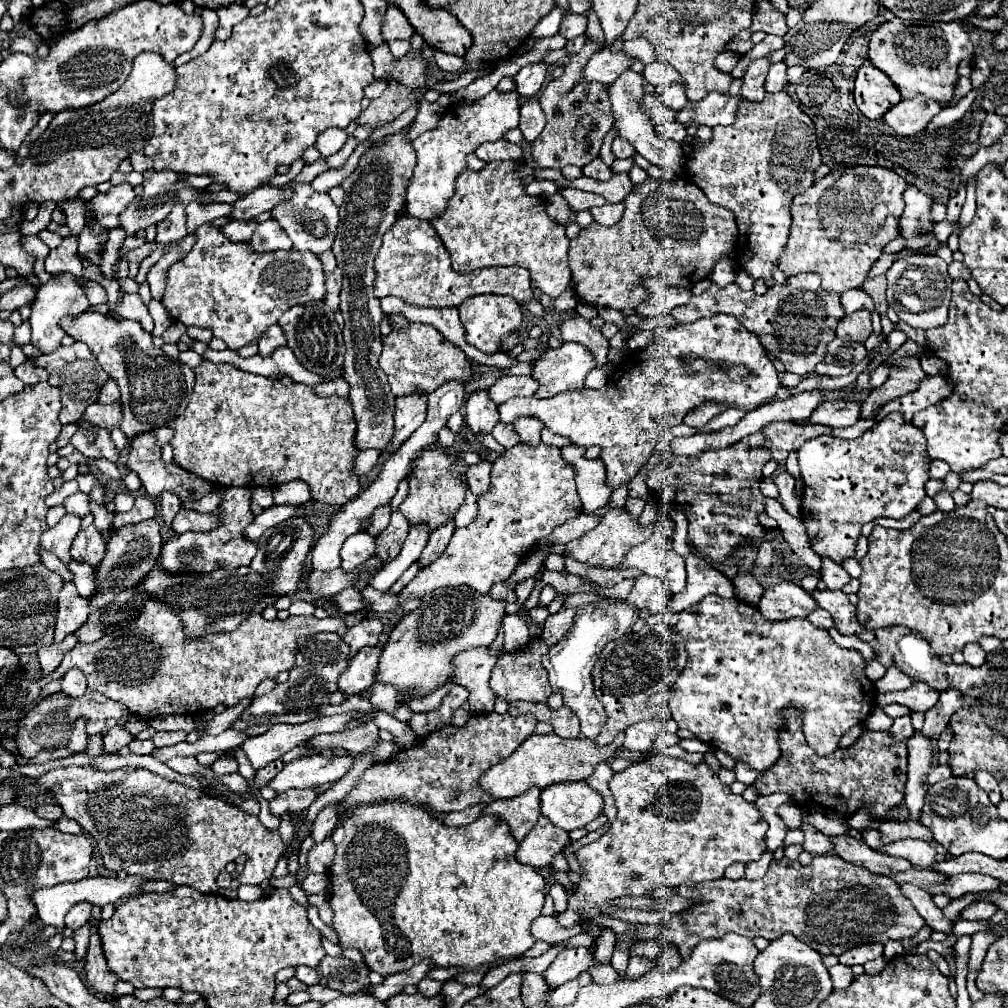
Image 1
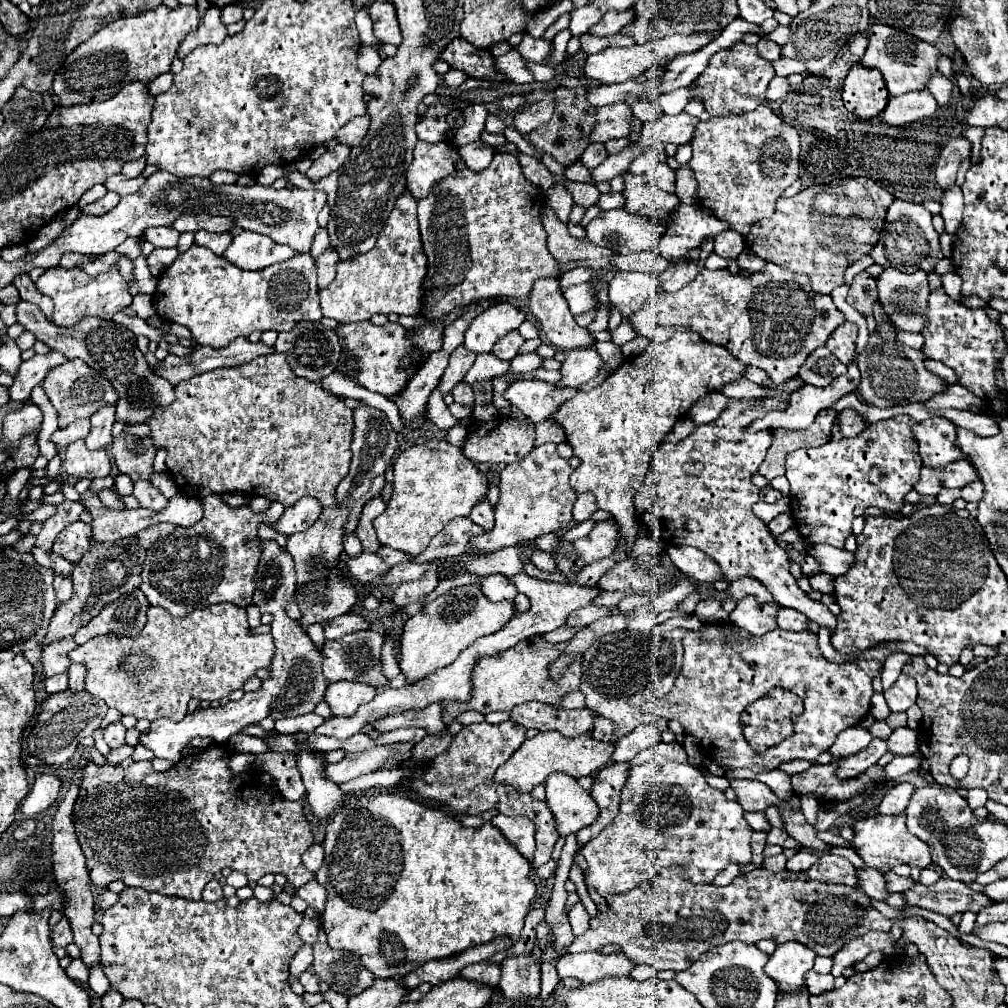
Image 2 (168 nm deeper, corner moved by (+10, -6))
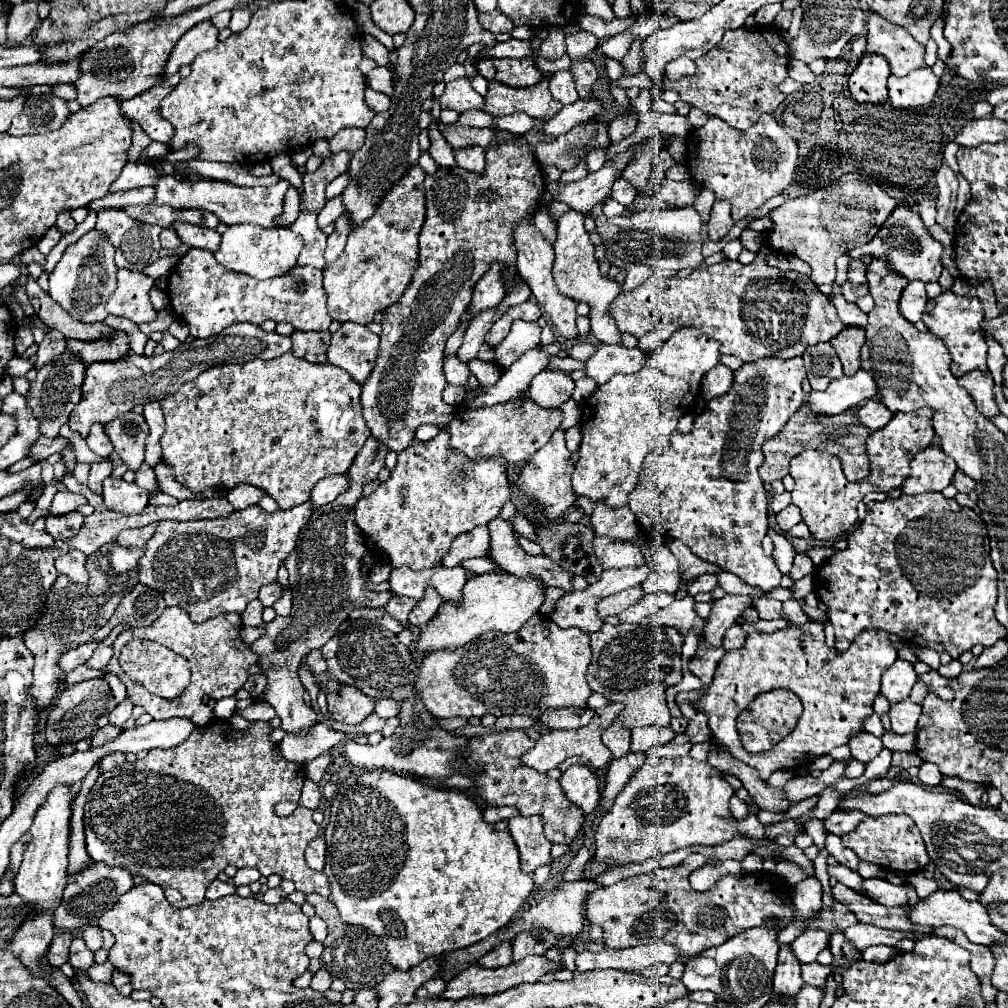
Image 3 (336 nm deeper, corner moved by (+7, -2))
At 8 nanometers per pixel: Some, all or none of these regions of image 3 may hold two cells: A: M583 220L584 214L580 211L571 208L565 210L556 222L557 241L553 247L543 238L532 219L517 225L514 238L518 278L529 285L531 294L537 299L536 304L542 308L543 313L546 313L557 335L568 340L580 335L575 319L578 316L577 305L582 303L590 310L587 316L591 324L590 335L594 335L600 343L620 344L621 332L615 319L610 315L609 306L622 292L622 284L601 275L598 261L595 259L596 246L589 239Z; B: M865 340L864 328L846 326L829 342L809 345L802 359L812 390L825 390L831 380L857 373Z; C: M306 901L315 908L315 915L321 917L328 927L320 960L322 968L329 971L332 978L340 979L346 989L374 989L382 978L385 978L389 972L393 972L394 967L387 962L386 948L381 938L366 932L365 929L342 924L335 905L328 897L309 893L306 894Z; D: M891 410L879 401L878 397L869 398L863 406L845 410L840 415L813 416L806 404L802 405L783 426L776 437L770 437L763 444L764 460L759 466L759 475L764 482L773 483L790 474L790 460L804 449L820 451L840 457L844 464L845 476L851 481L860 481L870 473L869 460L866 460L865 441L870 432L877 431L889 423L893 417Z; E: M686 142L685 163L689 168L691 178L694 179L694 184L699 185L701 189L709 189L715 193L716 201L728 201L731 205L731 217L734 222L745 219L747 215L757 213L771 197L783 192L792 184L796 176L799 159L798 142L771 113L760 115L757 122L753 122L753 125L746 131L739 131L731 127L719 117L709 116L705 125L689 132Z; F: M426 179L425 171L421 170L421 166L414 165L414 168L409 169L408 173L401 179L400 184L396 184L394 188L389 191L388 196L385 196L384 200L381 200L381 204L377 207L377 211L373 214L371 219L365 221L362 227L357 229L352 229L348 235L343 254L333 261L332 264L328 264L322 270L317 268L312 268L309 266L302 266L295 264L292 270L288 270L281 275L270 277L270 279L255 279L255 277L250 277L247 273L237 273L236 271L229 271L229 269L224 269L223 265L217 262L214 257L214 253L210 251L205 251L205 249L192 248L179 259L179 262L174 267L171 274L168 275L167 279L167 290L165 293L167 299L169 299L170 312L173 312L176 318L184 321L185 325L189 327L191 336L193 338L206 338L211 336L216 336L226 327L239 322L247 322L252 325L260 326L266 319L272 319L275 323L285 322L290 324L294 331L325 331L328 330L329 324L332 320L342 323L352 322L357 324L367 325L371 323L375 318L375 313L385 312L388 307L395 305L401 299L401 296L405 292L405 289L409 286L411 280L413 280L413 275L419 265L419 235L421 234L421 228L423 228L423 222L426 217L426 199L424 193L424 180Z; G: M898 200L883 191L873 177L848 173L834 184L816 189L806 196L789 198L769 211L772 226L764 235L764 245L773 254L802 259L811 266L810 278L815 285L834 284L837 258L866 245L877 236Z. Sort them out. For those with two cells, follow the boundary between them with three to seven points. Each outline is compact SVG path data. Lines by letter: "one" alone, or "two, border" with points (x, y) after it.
A: two, border (553, 247), (552, 277), (554, 283), (561, 292), (571, 296), (578, 302)
B: two, border (830, 342), (831, 347), (840, 360), (844, 374)
C: one
D: two, border (855, 409), (854, 418), (869, 432)
E: one
F: two, border (322, 269), (321, 284), (325, 294), (326, 309), (331, 320)
G: one

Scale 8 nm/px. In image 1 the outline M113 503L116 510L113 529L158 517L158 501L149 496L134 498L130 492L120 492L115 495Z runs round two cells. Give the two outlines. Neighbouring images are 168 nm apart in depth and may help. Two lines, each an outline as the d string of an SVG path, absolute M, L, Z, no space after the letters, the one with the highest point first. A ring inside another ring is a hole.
M120 492L115 495L113 503L115 505L115 513L125 513L132 510L135 498L130 492Z
M136 497L131 511L113 514L113 529L158 517L158 501L149 497Z

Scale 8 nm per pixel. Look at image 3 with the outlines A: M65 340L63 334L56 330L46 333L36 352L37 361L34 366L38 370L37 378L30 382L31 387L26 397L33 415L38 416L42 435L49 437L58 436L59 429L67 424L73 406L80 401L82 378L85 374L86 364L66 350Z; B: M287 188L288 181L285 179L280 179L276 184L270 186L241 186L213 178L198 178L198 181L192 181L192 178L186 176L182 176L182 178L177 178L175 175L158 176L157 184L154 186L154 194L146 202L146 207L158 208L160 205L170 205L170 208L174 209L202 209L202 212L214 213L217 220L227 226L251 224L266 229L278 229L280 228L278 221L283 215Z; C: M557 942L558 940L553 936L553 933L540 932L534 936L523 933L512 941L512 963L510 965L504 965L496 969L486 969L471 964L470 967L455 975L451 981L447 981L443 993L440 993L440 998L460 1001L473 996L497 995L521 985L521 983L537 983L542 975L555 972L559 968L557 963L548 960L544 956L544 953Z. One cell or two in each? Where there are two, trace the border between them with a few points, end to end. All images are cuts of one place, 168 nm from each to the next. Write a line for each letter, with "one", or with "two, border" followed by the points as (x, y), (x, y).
A: two, border (65, 350), (51, 360), (38, 370)
B: one
C: two, border (543, 955), (527, 955), (521, 960), (512, 963)

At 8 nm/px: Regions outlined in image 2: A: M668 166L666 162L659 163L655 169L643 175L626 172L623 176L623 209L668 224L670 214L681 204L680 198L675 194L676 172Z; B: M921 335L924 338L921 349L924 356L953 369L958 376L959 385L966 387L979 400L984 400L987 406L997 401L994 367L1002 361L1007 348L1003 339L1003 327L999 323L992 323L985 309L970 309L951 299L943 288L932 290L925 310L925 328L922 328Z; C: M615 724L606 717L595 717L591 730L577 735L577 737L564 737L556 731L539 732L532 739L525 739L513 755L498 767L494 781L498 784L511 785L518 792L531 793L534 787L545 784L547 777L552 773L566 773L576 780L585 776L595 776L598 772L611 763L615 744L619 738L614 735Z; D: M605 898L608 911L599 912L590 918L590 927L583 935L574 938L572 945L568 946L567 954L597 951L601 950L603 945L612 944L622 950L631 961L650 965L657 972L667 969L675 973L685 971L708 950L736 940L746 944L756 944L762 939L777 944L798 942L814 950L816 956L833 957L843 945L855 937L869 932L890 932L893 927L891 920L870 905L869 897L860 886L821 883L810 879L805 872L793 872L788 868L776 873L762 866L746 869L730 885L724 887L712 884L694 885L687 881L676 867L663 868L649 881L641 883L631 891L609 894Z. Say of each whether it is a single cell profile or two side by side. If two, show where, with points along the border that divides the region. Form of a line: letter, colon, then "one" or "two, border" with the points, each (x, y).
A: two, border (645, 174), (645, 179), (650, 184), (674, 194)
B: one
C: two, border (591, 730), (591, 735), (596, 740), (614, 744)
D: one

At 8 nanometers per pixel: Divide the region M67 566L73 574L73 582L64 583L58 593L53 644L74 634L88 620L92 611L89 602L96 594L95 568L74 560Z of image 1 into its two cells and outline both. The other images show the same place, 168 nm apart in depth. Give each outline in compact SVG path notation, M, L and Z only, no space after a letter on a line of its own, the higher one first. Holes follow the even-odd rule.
M74 560L67 566L73 574L73 582L77 587L79 595L90 602L96 594L97 583L95 568L88 566L86 563L77 563Z
M74 582L64 583L58 593L55 609L57 617L53 644L60 643L66 636L74 634L88 620L91 611L91 604L79 595Z

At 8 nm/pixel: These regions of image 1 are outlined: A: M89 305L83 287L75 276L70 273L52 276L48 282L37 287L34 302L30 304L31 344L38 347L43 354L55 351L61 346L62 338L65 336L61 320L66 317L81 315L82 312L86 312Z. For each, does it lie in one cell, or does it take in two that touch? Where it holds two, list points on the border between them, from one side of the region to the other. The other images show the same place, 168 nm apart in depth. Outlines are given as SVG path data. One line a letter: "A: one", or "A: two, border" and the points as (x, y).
A: one

